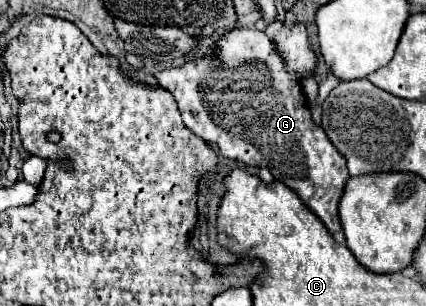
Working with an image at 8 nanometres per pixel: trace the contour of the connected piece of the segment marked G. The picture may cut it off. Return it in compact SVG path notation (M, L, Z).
M232 29L218 37L218 43L214 47L218 49L196 63L186 63L182 67L172 67L156 73L158 83L174 95L184 125L200 139L214 143L226 159L238 159L250 167L268 167L274 179L294 189L300 199L324 221L334 241L344 243L338 203L350 177L346 169L346 159L334 149L324 129L312 121L306 97L300 89L300 81L294 75L286 73L284 61L280 59L272 39L264 31Z

